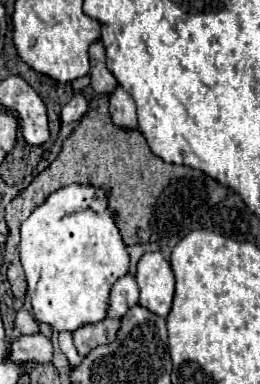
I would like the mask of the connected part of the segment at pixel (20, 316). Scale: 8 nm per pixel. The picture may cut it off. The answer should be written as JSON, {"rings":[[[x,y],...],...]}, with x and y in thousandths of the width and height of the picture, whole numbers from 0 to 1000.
{"rings":[[[85,802],[62,818],[62,849],[85,870],[138,870],[146,865],[146,839],[131,833],[131,823],[100,802]]]}

